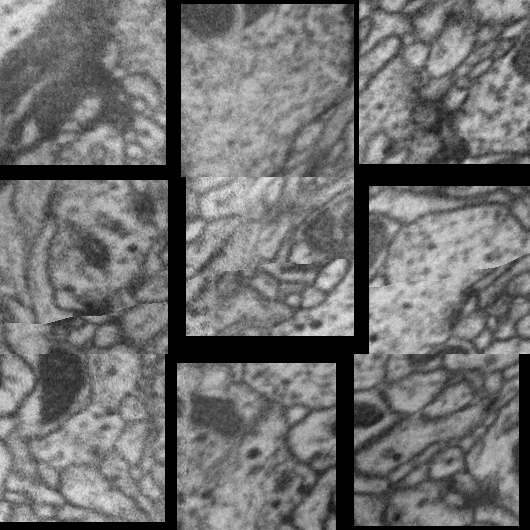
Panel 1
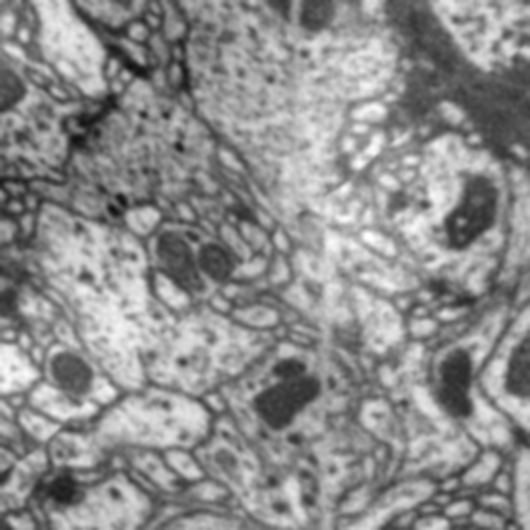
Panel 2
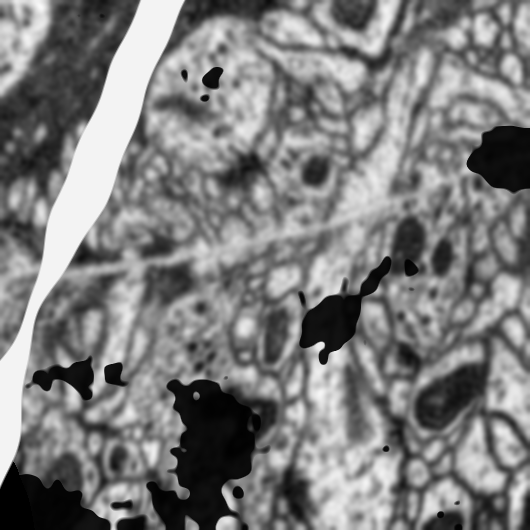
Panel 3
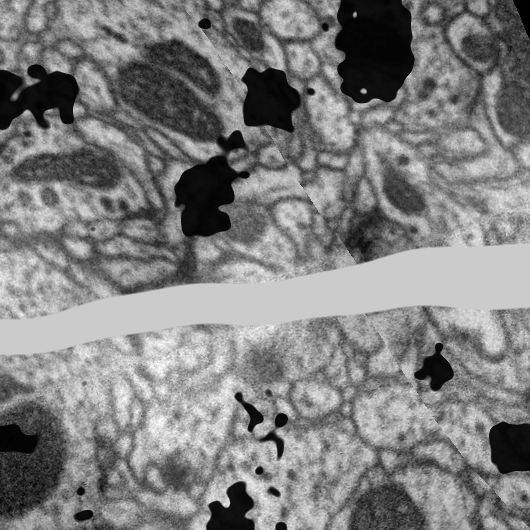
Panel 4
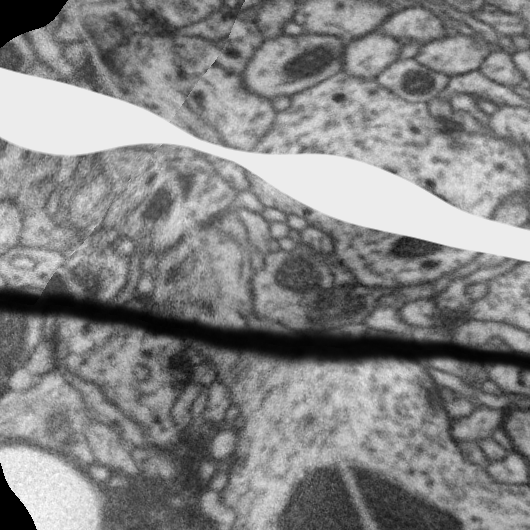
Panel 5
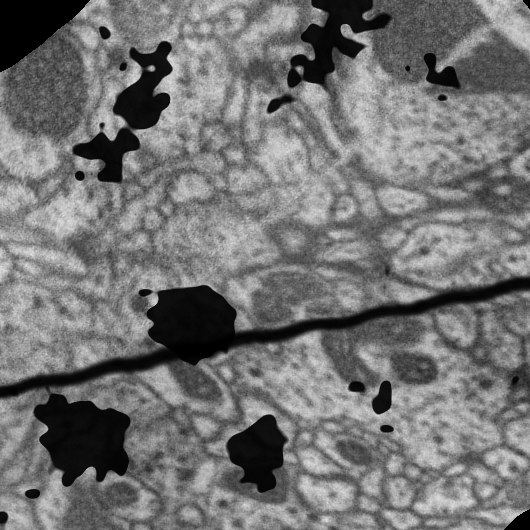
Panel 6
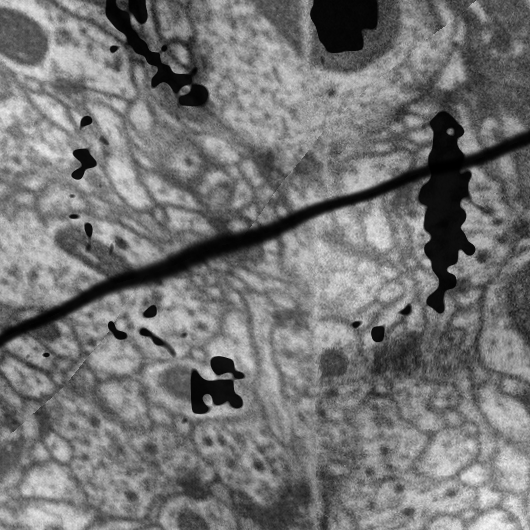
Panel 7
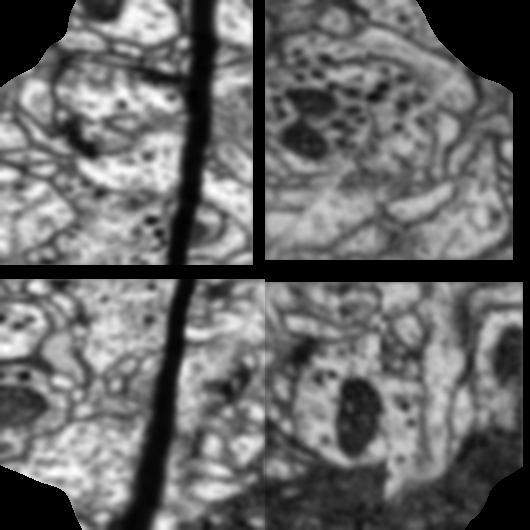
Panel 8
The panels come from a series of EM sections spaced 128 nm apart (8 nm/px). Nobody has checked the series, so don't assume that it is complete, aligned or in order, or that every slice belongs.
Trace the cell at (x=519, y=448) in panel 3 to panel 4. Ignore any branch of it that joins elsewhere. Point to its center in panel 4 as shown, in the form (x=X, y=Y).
(x=288, y=20)

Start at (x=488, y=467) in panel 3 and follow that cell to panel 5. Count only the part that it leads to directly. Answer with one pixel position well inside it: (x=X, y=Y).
(x=370, y=53)

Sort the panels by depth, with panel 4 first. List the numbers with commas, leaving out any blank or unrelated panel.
4, 6, 7, 5, 1, 2, 8, 3

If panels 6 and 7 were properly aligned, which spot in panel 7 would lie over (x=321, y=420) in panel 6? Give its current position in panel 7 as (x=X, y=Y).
(x=80, y=324)

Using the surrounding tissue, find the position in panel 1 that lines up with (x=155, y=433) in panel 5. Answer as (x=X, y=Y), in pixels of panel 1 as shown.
(x=83, y=143)

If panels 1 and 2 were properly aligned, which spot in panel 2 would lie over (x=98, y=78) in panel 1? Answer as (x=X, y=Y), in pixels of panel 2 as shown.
(x=422, y=105)

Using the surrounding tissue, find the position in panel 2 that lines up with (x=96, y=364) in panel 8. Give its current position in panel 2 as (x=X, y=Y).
(x=154, y=73)

